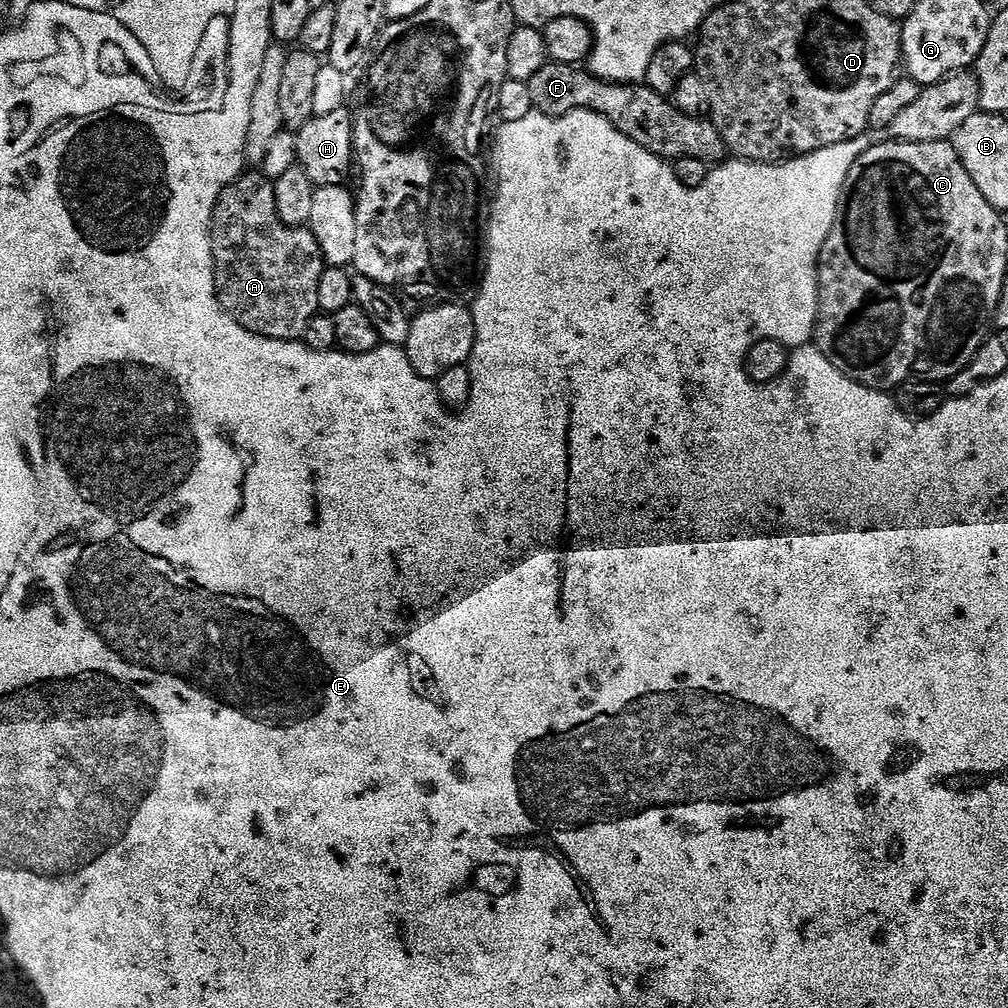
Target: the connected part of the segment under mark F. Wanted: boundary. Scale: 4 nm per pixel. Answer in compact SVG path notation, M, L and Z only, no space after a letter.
M549 62L527 80L533 109L543 116L565 116L585 108L604 116L626 138L638 142L650 154L662 160L675 162L682 158L698 158L698 162L715 166L725 163L729 155L722 134L712 125L711 119L690 118L682 114L665 97L640 82L609 82L599 80L591 71L574 64Z

